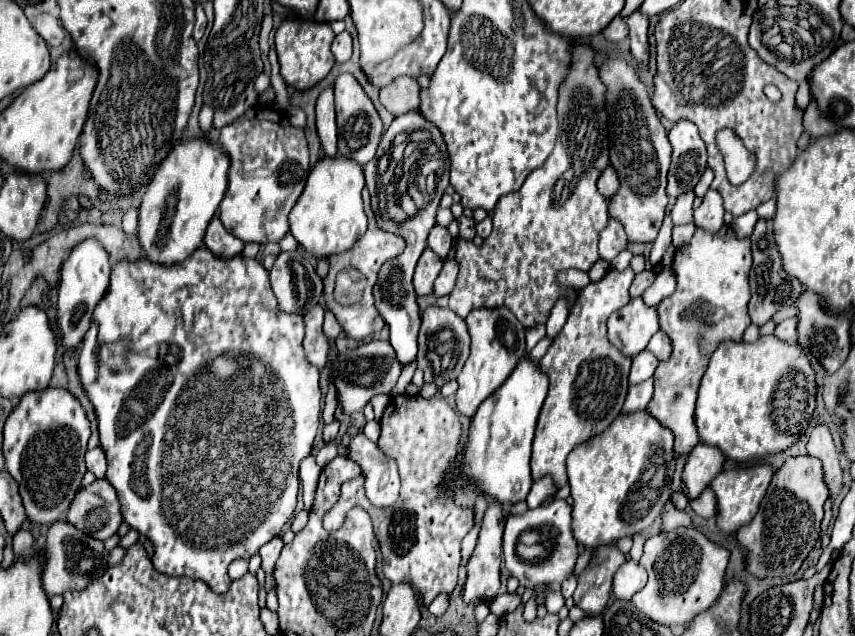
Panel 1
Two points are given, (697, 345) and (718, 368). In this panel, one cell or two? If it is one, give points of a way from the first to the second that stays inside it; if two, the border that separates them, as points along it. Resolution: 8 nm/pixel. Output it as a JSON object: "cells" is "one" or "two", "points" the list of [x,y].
{"cells":"two","points":[[700,441],[694,413],[703,374],[707,371],[707,366],[713,352],[723,342],[742,341]]}

